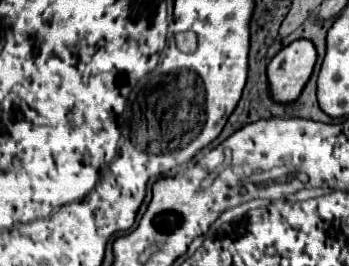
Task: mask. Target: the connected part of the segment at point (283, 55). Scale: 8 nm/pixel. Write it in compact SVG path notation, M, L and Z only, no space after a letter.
M308 38L294 40L268 64L268 82L274 100L286 104L300 96L318 60L316 46Z

